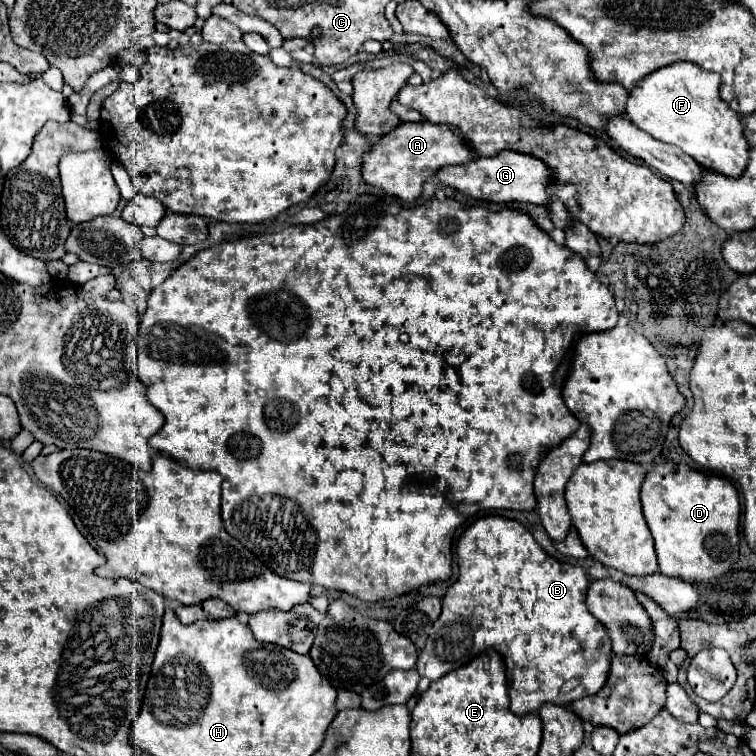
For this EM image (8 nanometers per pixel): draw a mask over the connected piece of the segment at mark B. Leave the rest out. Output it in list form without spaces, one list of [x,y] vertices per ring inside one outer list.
[[[498,515],[480,517],[472,523],[460,535],[456,551],[460,575],[458,581],[448,587],[442,599],[442,615],[432,625],[426,647],[418,653],[416,671],[420,677],[438,681],[446,673],[470,663],[484,649],[496,649],[506,661],[510,711],[514,715],[536,713],[540,705],[548,701],[568,705],[600,691],[604,679],[608,677],[612,651],[608,633],[584,607],[584,589],[588,589],[590,581],[582,567],[552,559],[542,551],[526,527]]]

